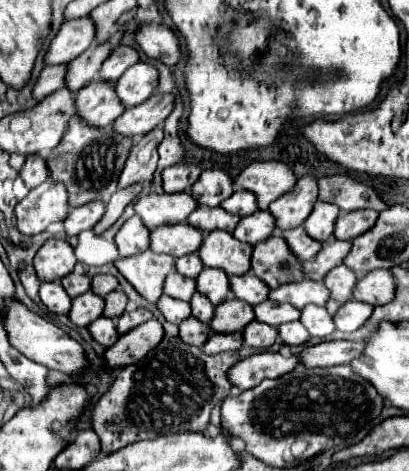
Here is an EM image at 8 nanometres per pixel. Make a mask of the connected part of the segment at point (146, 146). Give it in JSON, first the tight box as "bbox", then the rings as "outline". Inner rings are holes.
{"bbox":[118,127,164,187],"outline":[[[162,127],[152,129],[152,133],[144,135],[130,151],[128,161],[122,169],[118,187],[128,187],[134,183],[148,183],[152,181],[152,175],[156,171],[156,161],[158,161],[158,153],[156,153],[156,145],[162,141],[164,131]],[[150,153],[150,155],[146,155]]]}

